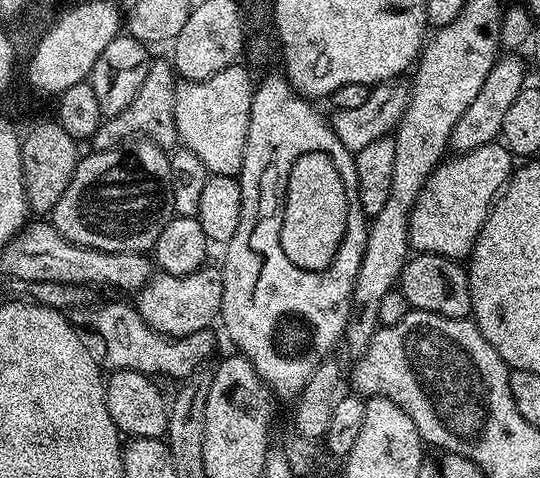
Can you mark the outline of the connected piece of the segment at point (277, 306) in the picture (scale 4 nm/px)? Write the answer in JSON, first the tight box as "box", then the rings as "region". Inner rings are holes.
{"box":[219,75,370,397],"region":[[[283,75],[268,76],[261,84],[259,81],[255,85],[242,170],[238,177],[242,190],[242,218],[238,218],[238,230],[234,230],[234,238],[230,238],[230,242],[223,249],[224,289],[219,319],[224,320],[224,332],[232,339],[232,344],[236,347],[233,349],[246,357],[277,397],[297,397],[306,386],[306,382],[310,382],[314,370],[318,370],[318,366],[322,366],[322,362],[335,353],[332,351],[335,350],[336,344],[338,348],[343,341],[352,305],[354,282],[358,278],[358,268],[362,266],[362,254],[366,250],[370,223],[369,217],[365,216],[362,210],[362,202],[358,202],[358,170],[355,155],[346,150],[342,142],[338,142],[331,123],[325,117],[323,120],[312,109],[312,104],[313,101],[301,96]],[[311,152],[327,152],[334,166],[338,166],[338,174],[342,174],[348,199],[346,234],[338,246],[336,257],[332,259],[332,265],[322,272],[311,272],[294,266],[294,262],[286,258],[286,250],[282,250],[280,241],[288,175],[294,162],[298,162],[302,154]]]}

